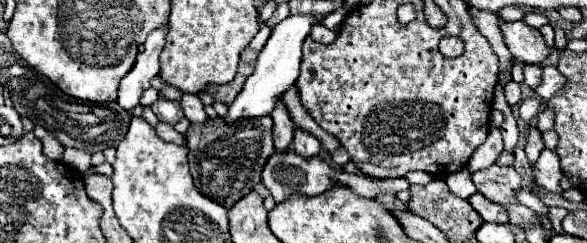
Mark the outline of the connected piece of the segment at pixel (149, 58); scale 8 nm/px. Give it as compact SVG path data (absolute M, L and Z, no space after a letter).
M156 29L144 43L144 51L138 53L138 59L130 73L122 79L118 87L118 105L126 111L132 111L142 93L150 87L150 79L160 73L160 53L166 41L166 29Z

